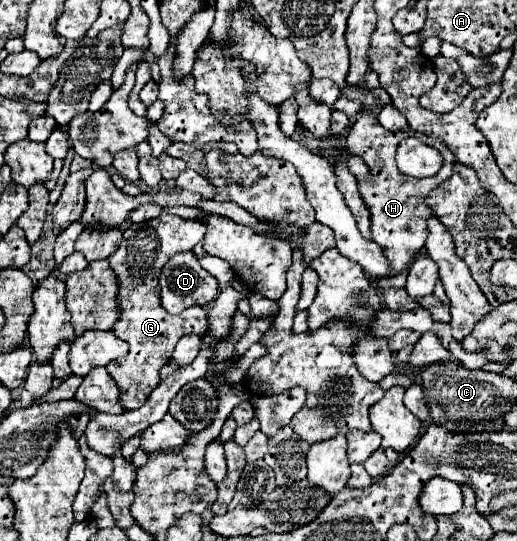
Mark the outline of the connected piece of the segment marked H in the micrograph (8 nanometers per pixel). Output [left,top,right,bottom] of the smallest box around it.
[346,112,456,274]

